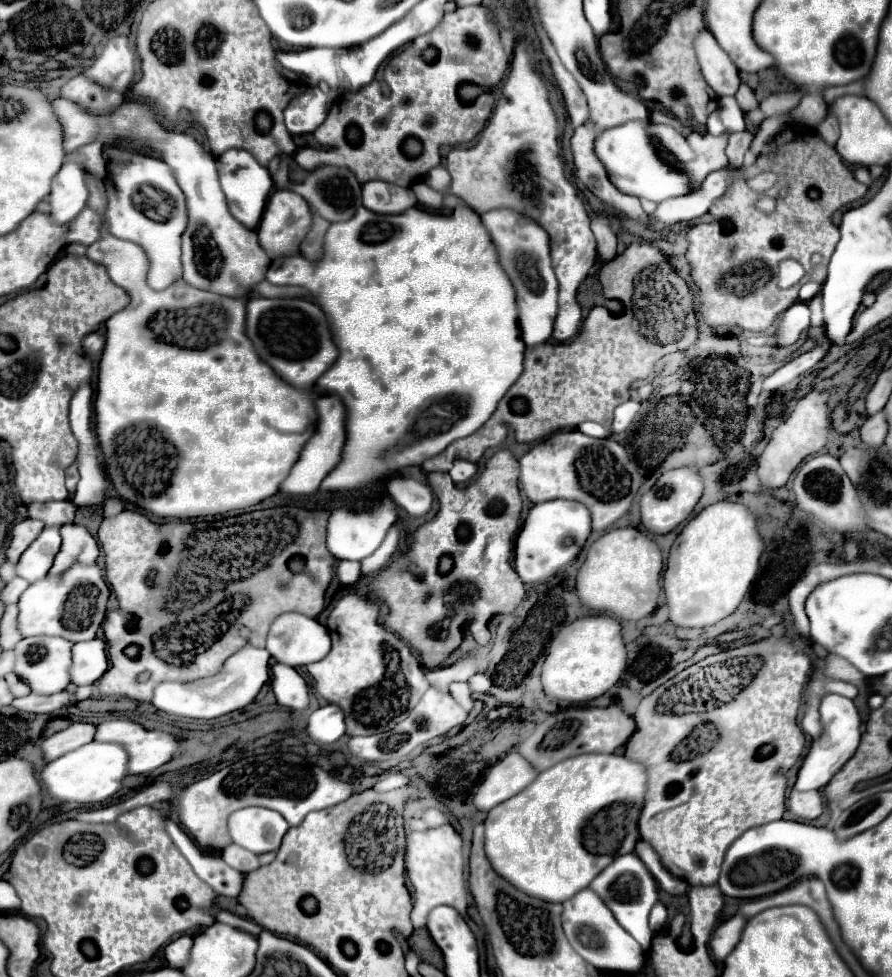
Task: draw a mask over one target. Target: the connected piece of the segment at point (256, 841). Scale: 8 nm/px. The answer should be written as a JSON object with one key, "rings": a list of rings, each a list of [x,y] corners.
{"rings":[[[243,808],[227,820],[231,840],[255,854],[275,852],[281,846],[281,838],[289,830],[289,824],[275,810],[267,808]]]}

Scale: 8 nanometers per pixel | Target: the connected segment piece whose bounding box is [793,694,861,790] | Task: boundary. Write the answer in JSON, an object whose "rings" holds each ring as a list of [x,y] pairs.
{"rings":[[[829,694],[821,700],[819,714],[821,714],[823,732],[819,738],[815,738],[811,742],[811,746],[803,758],[803,764],[797,772],[797,782],[793,786],[795,790],[819,790],[819,788],[823,788],[835,776],[835,772],[841,770],[841,766],[855,754],[855,750],[859,746],[861,714],[857,712],[853,700],[849,700],[845,696]]]}

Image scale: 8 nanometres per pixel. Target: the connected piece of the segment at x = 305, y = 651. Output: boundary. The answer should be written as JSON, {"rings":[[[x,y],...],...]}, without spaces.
{"rings":[[[287,612],[275,618],[275,622],[271,624],[269,636],[267,636],[267,650],[269,654],[287,666],[305,666],[311,662],[319,662],[321,658],[327,656],[327,652],[331,650],[331,640],[329,640],[329,632],[325,626],[321,626],[317,620],[297,614],[297,612]]]}

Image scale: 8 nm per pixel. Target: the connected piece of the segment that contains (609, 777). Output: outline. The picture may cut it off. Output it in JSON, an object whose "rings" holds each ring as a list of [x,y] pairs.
{"rings":[[[581,754],[581,756],[573,756],[567,758],[547,770],[543,770],[535,782],[531,782],[525,790],[521,790],[519,794],[515,794],[513,798],[509,798],[507,802],[501,802],[499,806],[495,806],[493,810],[489,810],[487,818],[485,818],[485,854],[487,860],[491,862],[491,868],[495,870],[495,874],[499,874],[505,882],[511,882],[511,886],[515,886],[517,890],[523,890],[523,894],[531,894],[531,898],[539,898],[543,902],[565,902],[567,898],[573,898],[579,890],[587,888],[589,882],[607,866],[613,862],[613,858],[617,858],[619,854],[627,854],[633,852],[637,840],[639,840],[639,832],[637,832],[637,820],[643,808],[643,796],[645,796],[645,782],[647,782],[647,774],[645,768],[633,760],[627,760],[625,756],[619,754]]]}

